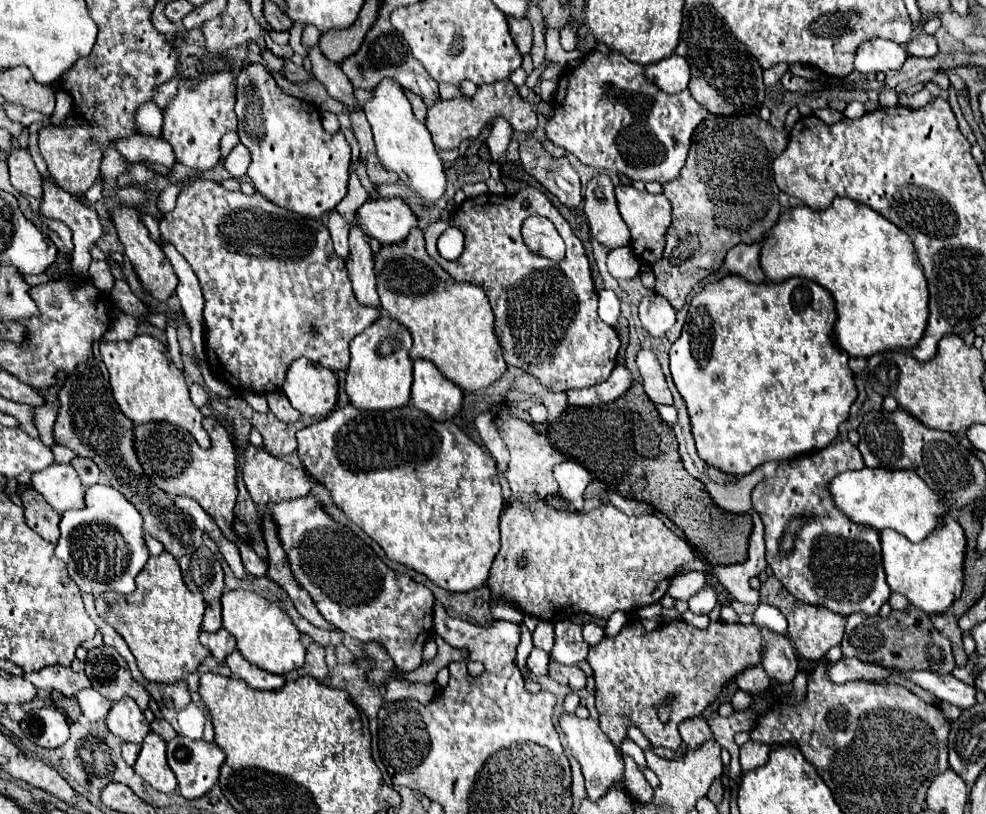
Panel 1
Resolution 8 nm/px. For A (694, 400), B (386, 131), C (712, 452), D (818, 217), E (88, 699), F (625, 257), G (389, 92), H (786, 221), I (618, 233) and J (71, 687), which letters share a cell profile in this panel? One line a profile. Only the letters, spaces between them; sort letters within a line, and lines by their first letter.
A C
B G
D H
E
F
I
J

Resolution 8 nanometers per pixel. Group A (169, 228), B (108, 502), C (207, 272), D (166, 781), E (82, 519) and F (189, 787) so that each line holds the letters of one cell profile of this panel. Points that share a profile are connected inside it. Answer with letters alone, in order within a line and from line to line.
A C
B E
D
F

